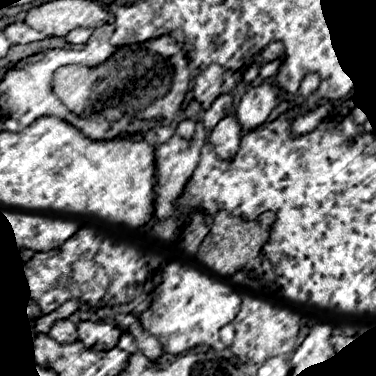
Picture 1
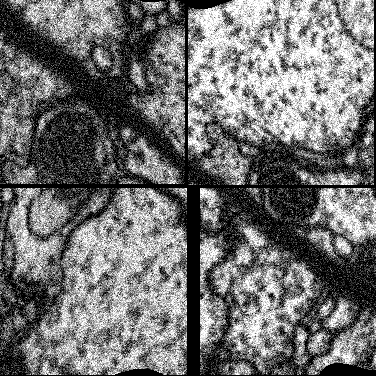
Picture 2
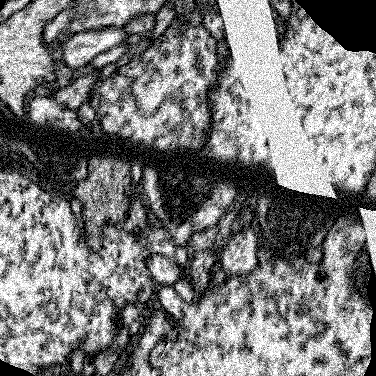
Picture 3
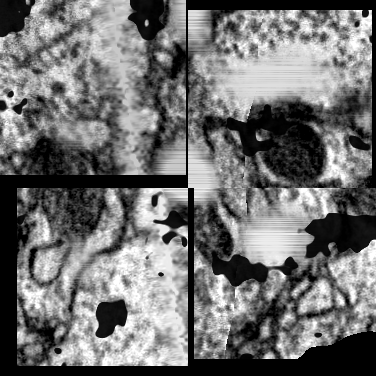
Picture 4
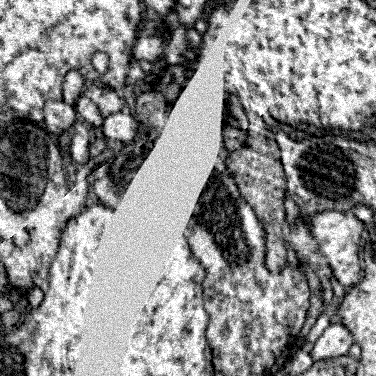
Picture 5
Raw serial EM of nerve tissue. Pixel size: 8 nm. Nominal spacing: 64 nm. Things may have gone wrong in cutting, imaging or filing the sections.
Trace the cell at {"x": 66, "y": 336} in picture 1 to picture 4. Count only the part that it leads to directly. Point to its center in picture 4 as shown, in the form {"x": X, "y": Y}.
{"x": 285, "y": 320}

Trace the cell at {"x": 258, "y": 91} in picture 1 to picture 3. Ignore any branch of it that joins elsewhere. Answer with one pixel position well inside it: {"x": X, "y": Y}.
{"x": 178, "y": 309}

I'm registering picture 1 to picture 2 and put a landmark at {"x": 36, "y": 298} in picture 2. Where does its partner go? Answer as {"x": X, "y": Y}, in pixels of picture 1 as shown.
{"x": 0, "y": 112}

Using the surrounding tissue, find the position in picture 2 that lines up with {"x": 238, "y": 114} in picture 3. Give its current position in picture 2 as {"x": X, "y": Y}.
{"x": 169, "y": 312}

